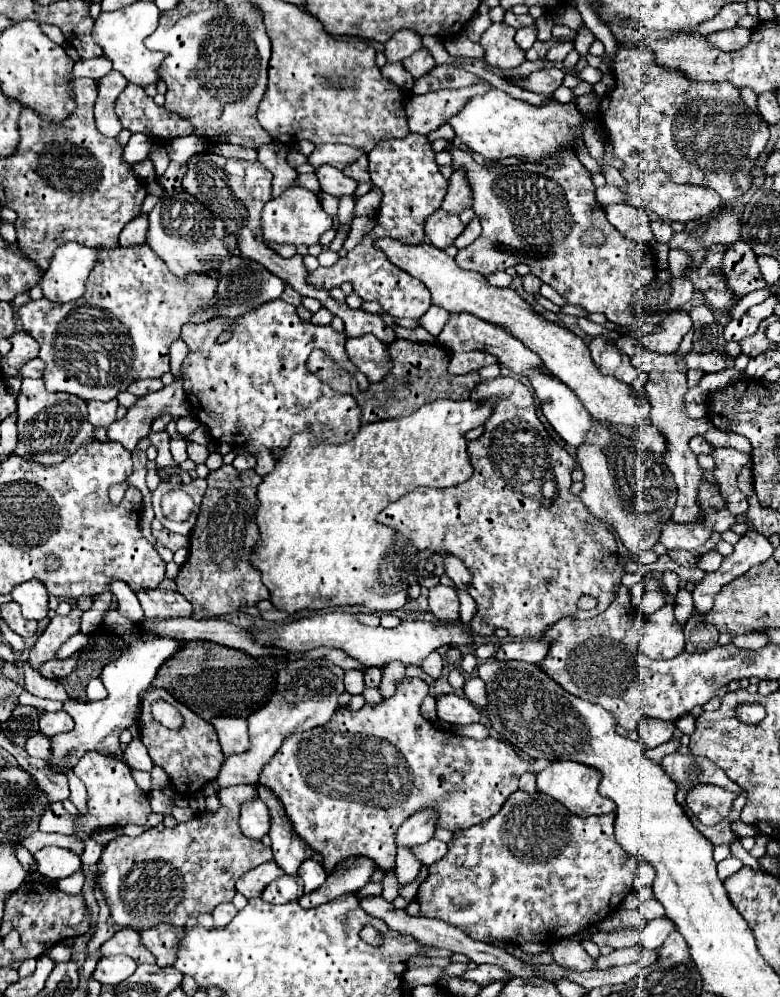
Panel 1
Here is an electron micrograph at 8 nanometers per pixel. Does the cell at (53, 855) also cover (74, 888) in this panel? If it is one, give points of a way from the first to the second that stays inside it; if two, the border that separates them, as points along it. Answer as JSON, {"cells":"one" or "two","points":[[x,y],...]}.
{"cells":"two","points":[[55,883],[56,881],[62,880],[63,878],[69,878],[69,876],[73,876],[73,874],[76,874],[80,869],[82,869]]}

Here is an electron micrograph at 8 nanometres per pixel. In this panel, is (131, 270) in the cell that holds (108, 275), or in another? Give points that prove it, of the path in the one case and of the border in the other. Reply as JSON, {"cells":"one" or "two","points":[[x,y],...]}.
{"cells":"one","points":[[121,278]]}

